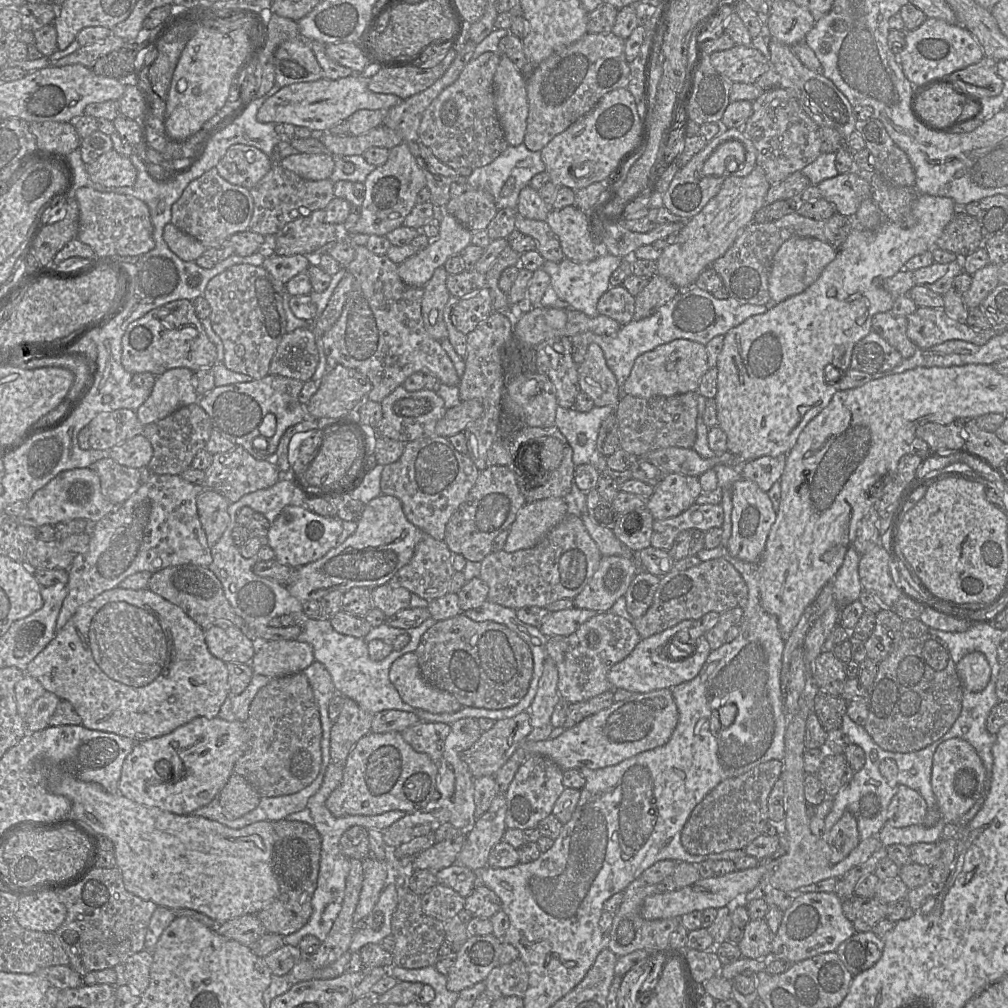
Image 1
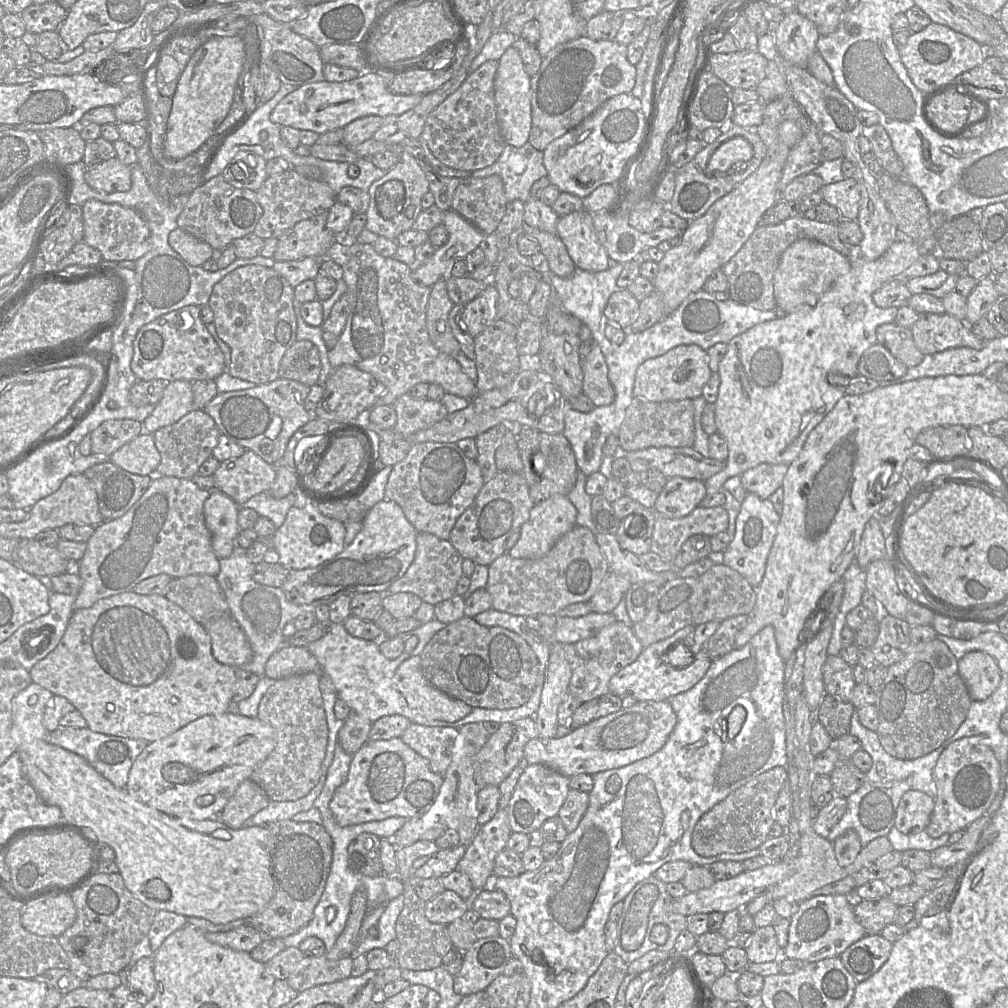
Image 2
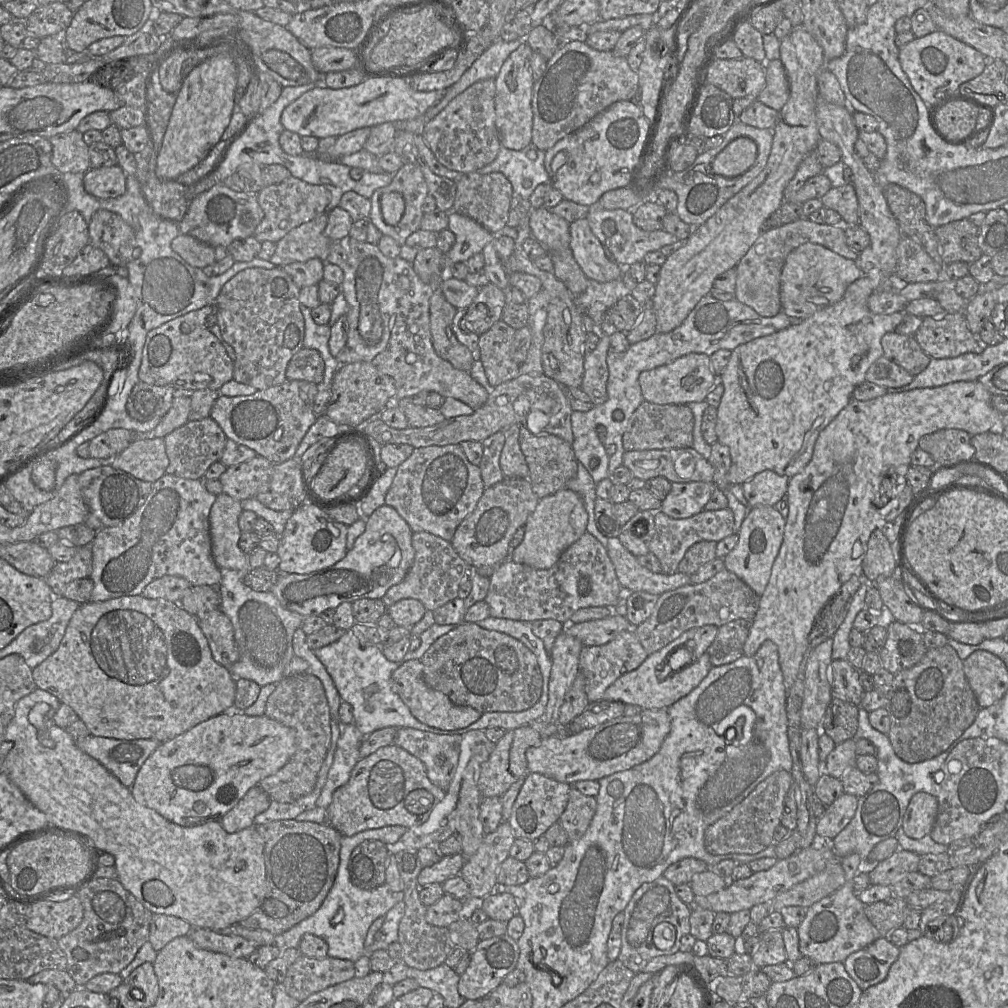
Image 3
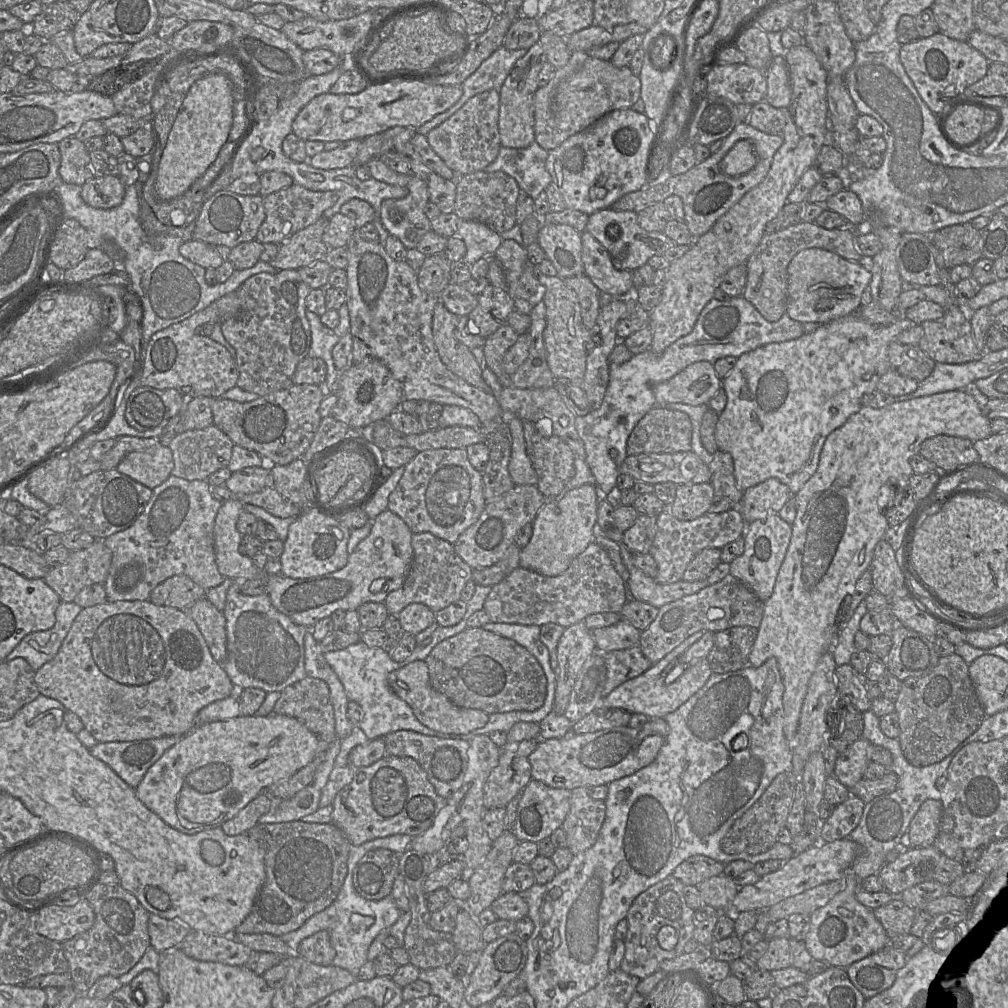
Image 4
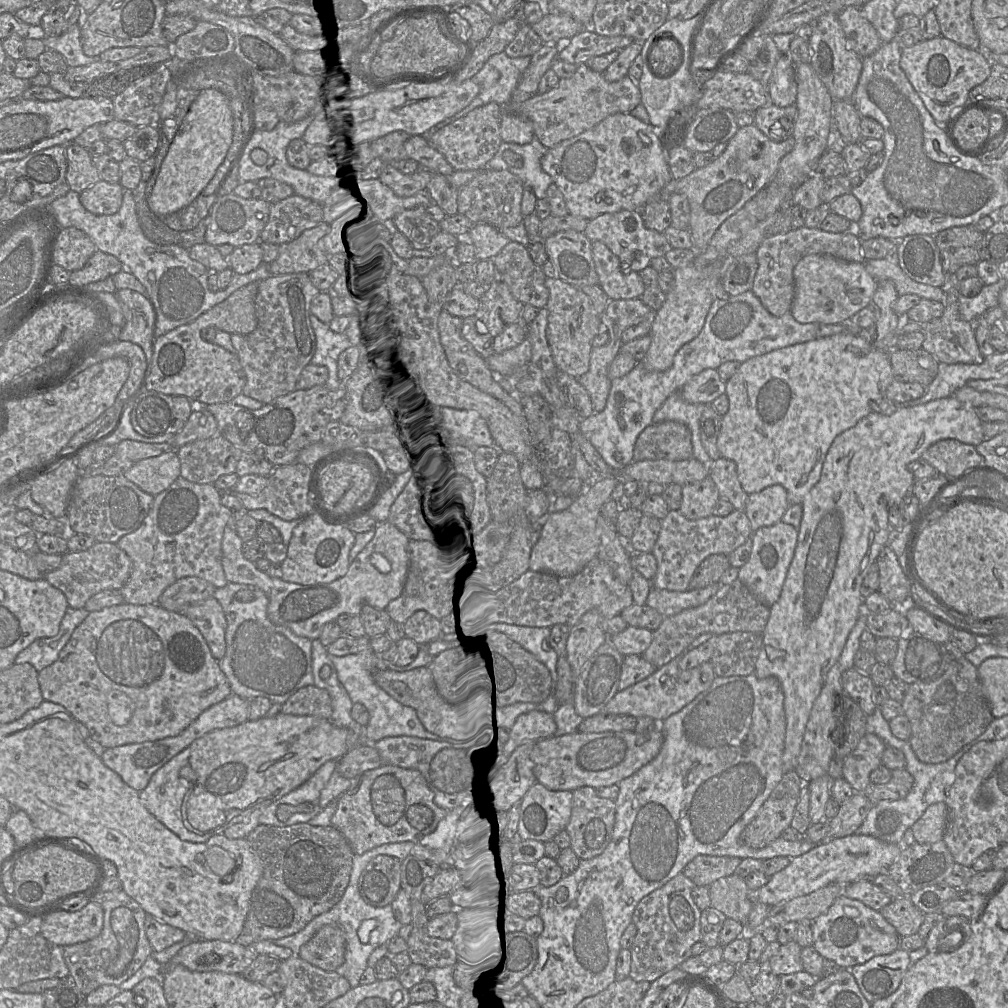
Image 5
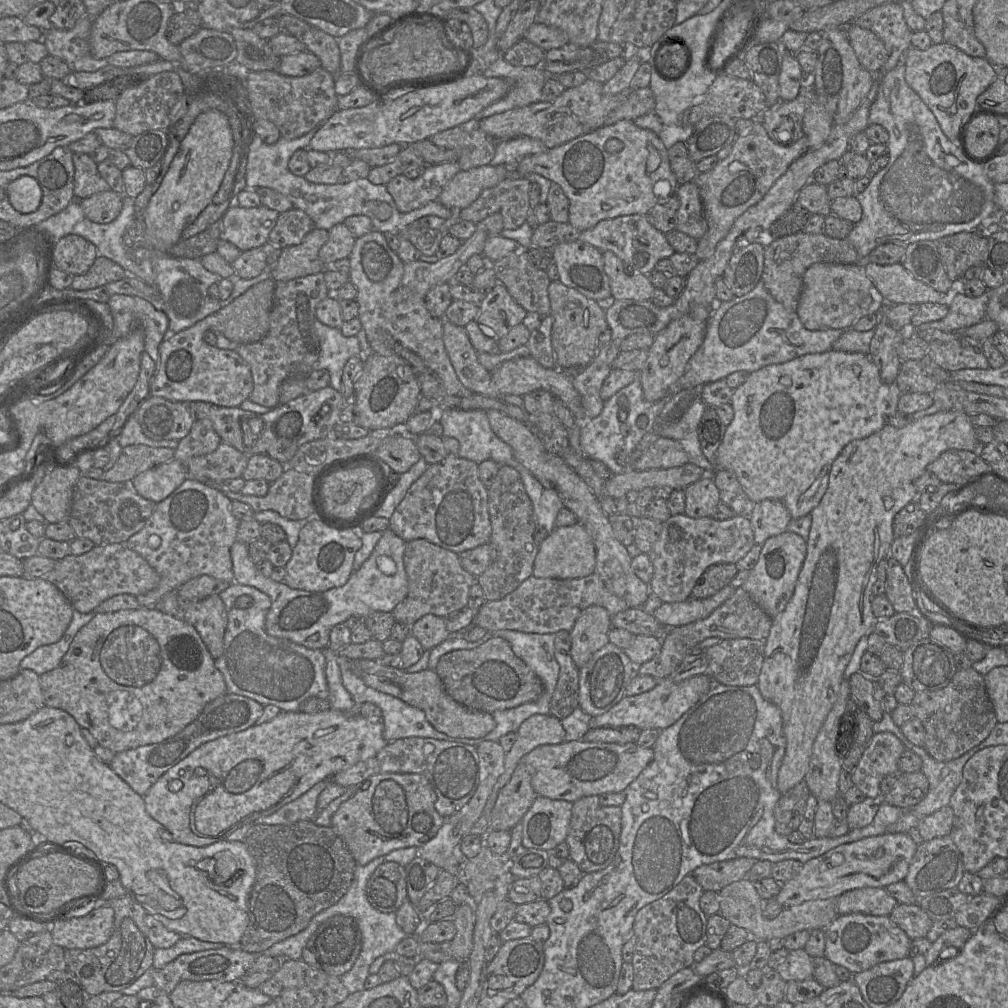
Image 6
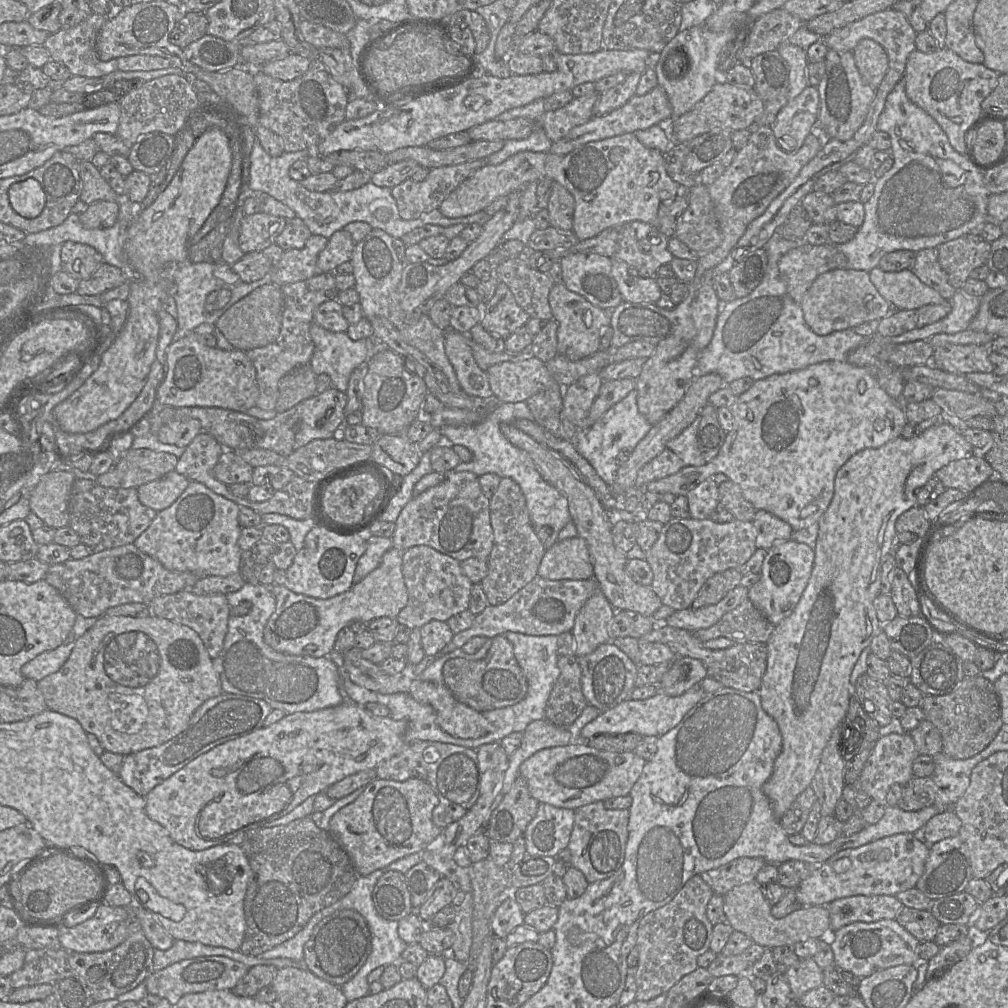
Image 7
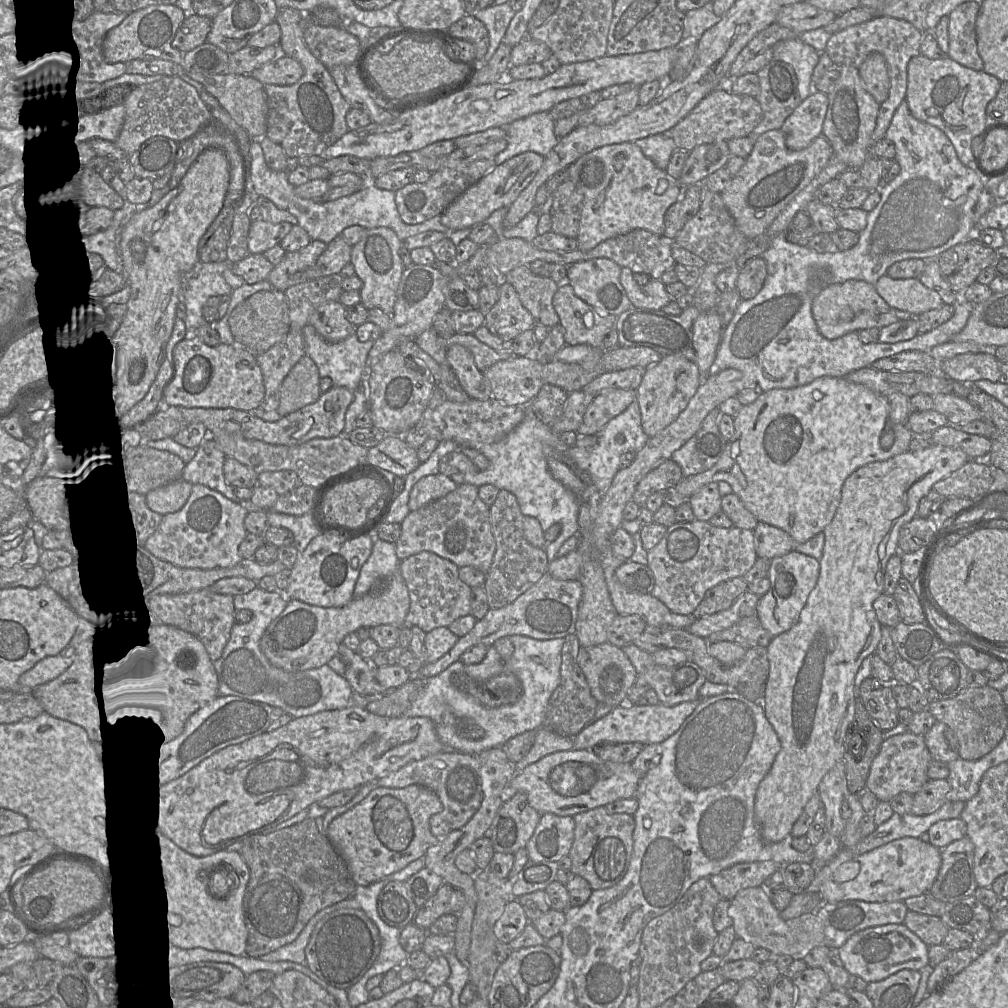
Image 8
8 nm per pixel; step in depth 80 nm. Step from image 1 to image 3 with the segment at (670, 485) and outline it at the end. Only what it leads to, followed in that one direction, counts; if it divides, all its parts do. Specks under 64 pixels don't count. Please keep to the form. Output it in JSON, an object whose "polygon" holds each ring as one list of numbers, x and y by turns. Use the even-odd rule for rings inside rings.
{"polygon":[[682,482,672,483,672,488,664,500,660,511,674,519,686,519,705,510,714,490,713,483]]}

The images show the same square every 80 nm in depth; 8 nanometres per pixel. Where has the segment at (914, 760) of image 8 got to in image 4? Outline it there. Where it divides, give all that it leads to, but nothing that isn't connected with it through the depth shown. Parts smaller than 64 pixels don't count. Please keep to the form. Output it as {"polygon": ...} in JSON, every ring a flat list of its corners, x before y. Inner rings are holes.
{"polygon":[[860,738,837,757,833,775,849,789,864,778,865,769,870,762,867,739]]}

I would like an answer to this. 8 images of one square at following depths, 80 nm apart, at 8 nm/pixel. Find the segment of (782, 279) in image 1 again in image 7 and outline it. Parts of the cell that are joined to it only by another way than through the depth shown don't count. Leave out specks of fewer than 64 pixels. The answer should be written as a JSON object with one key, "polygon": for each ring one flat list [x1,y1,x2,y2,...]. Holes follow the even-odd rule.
{"polygon":[[845,268,833,269,819,275,804,295,800,306,805,322,817,335,853,329,872,320,880,321,894,310,877,291,868,272]]}

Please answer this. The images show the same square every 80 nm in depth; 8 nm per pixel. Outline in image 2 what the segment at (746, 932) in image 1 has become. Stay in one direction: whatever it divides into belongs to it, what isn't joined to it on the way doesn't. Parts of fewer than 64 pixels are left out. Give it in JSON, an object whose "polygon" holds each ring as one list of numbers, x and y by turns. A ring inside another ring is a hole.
{"polygon":[[772,925,756,928,744,949,749,962,753,963,778,961,782,955,782,949]]}

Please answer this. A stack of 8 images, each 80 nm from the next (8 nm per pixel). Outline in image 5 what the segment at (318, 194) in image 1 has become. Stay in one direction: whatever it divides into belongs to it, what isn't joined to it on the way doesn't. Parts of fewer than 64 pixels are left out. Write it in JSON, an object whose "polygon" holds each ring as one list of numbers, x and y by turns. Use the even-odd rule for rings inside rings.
{"polygon":[[293,194,281,201,270,204,269,219,260,234,262,242,281,245,298,238,305,230,316,227,320,222,325,221,327,208,311,199]]}

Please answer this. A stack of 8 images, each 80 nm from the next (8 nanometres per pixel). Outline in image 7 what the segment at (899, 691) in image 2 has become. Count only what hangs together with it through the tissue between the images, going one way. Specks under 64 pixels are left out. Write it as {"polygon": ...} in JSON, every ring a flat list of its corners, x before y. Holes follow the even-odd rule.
{"polygon":[[979,675,964,677,961,683,945,695,924,695,919,707,940,732,942,754,953,759,967,759,984,750,1004,725,998,694,993,683]]}

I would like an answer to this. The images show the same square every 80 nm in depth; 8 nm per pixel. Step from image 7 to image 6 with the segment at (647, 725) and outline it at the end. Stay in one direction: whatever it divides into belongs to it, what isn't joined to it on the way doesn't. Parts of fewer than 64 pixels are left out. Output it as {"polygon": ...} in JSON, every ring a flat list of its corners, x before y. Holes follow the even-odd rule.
{"polygon":[[700,674,681,682,659,680,650,691,635,696,623,697,605,713,592,717,590,728,634,726,640,730,663,730,674,724,711,688,712,679,707,674]]}

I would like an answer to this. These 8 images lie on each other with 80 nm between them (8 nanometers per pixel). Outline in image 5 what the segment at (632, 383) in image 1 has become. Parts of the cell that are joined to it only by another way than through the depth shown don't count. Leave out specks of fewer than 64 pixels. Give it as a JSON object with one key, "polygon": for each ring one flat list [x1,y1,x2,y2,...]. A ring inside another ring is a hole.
{"polygon":[[705,369,693,376,680,390,685,401,693,404,711,405,720,395,725,394,726,384,716,369]]}

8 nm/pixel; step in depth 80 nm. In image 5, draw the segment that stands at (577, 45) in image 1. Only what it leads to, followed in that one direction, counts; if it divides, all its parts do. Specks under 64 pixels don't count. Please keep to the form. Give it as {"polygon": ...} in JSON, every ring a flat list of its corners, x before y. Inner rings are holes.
{"polygon":[[580,64,571,77,560,78,557,87,544,94,536,93,522,103,508,104,505,109,530,120,536,138,551,149,596,126,610,115,631,114,640,103,642,102,638,82,629,75,616,82,609,82,603,73,593,71,587,64]]}

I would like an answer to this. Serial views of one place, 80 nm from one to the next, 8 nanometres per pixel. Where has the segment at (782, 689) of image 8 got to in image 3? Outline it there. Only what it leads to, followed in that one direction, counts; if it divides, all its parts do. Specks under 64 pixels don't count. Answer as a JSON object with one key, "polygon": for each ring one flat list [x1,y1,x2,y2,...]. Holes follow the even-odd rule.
{"polygon":[[959,381,938,387,919,388,901,392,888,392,878,398,860,401,852,398,849,403,838,413,838,415,820,432,809,463,802,471,789,478,787,501,789,512,785,519,783,541,779,553,773,563,771,576,764,593,759,598,759,608,752,620,749,635,745,641,743,652,746,656,753,656,766,640,772,641,778,648,778,659,784,678,786,692,793,686,799,675,801,663,805,657,807,660,811,650,808,647,808,636,813,628,816,617,837,593,840,587,848,581,855,573,862,573,861,564,867,551,867,544,871,533,875,529,881,529,887,522,880,514,879,509,885,506,892,497,892,492,907,483,906,474,911,466,911,455,918,448,922,436,934,433,942,429,960,429,966,431,970,436,998,431,1003,426,1001,418,1003,414,993,408,991,404,992,394,978,381]]}

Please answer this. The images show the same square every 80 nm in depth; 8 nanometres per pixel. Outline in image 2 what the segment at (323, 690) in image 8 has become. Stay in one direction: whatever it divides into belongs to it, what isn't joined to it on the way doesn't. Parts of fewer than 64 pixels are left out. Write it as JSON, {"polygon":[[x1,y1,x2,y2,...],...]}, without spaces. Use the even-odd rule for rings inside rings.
{"polygon":[[235,547,233,554,220,559,219,564,220,571,215,578,224,592,230,616,244,631,253,651,252,659,243,668,259,677,264,676,268,659,286,644,283,634,285,626,301,615,304,607,290,602,280,587,255,582,252,578,255,564,248,559,245,550]]}

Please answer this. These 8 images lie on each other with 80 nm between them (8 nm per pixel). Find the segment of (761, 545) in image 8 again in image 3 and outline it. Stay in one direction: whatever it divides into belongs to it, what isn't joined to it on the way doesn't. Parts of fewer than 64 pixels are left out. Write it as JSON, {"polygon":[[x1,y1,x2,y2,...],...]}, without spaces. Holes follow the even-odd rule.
{"polygon":[[764,470,742,484,747,507,772,506,787,494,789,478]]}

